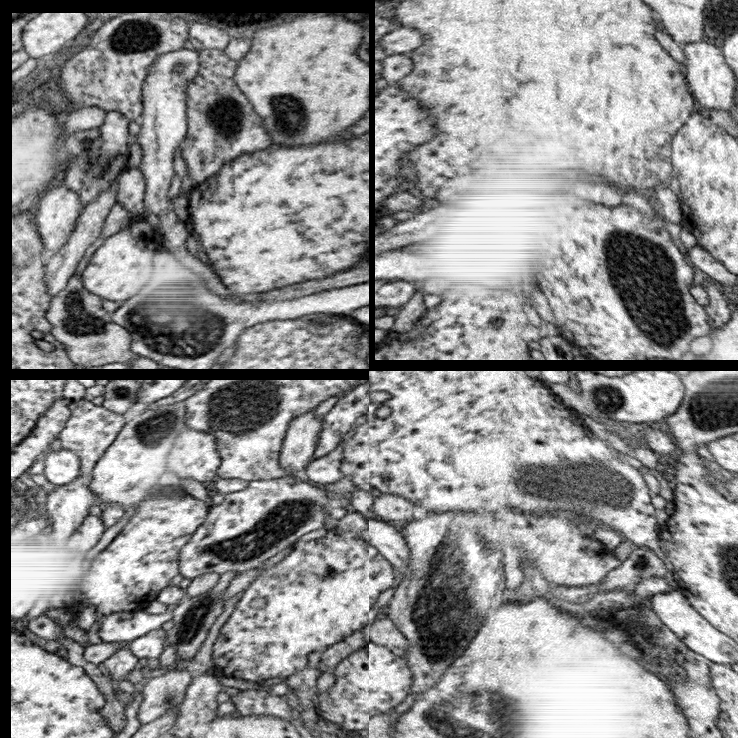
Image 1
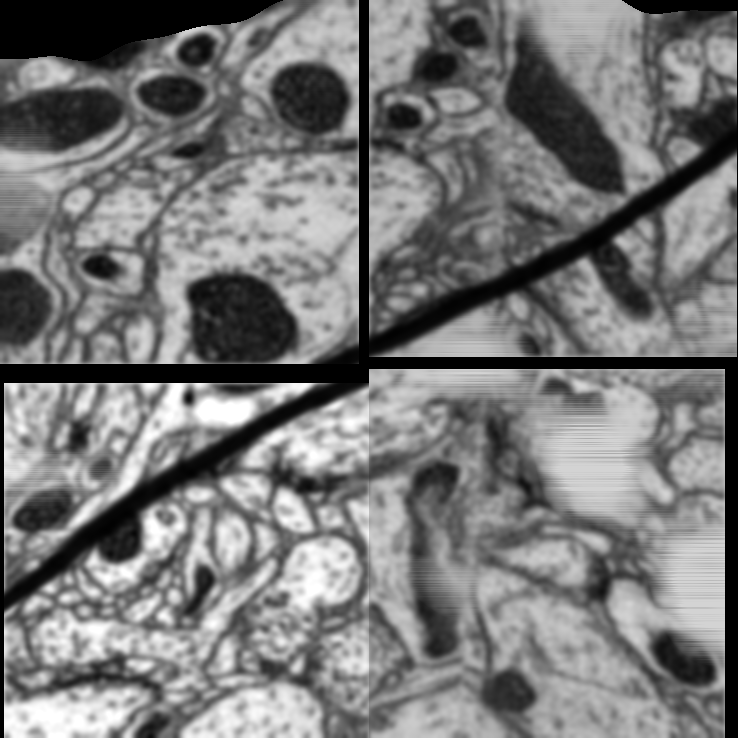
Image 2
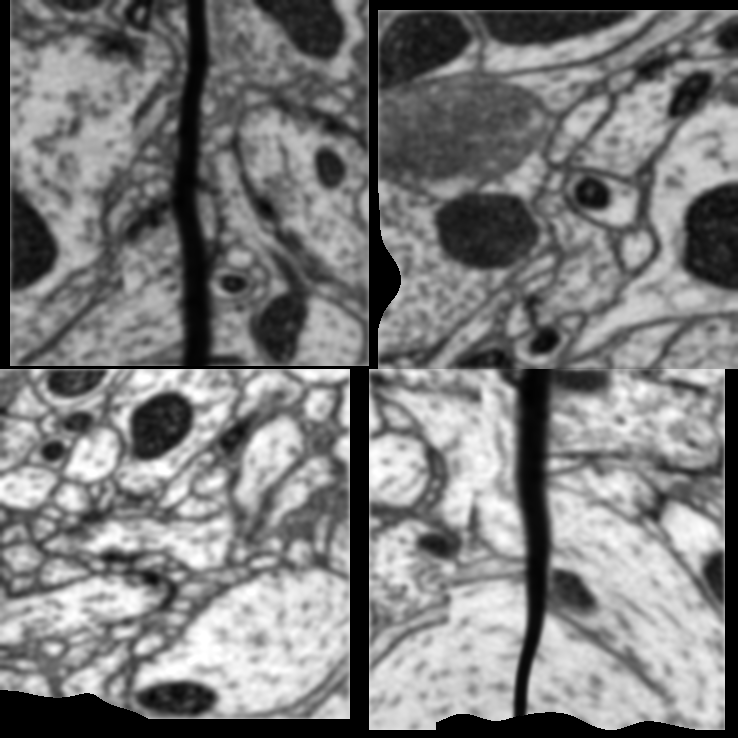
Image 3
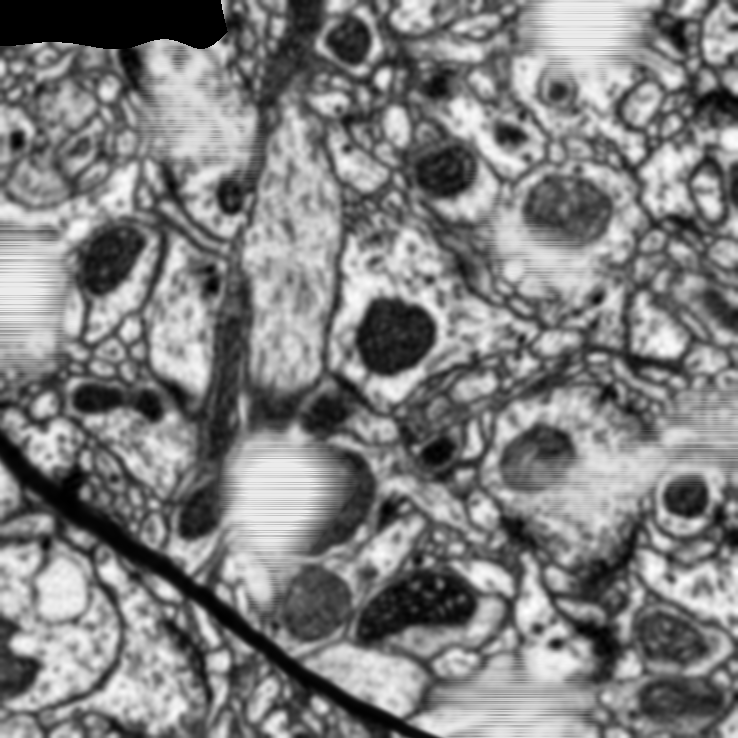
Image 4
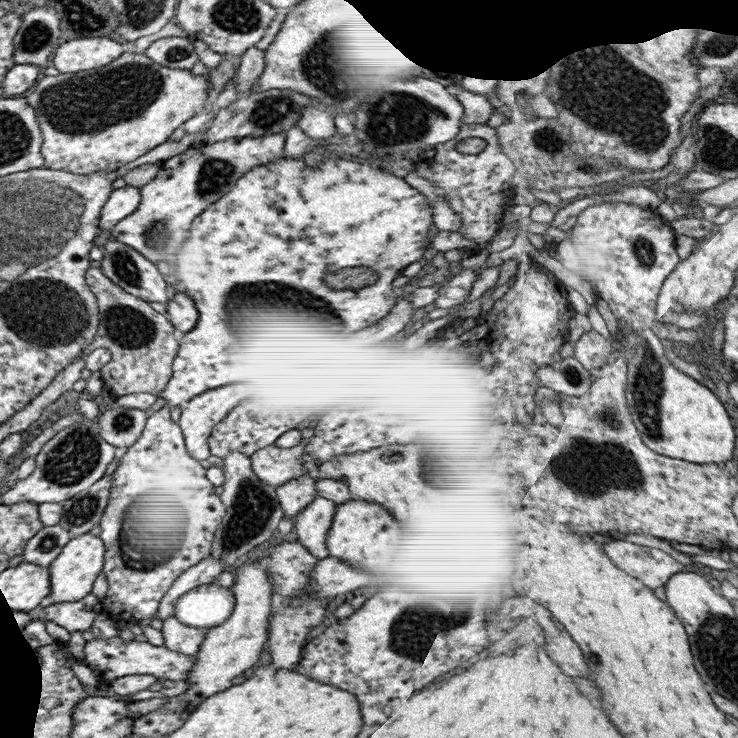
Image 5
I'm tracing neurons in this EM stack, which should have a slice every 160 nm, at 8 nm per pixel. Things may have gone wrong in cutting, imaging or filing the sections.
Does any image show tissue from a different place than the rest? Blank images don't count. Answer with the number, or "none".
4

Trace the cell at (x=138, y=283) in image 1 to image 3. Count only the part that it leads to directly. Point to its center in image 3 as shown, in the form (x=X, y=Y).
(x=670, y=89)

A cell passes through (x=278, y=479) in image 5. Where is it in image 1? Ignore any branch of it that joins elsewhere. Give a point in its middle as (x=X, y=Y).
(x=326, y=470)

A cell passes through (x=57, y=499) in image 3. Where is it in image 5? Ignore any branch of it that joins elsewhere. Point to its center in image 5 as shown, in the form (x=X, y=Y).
(x=71, y=615)

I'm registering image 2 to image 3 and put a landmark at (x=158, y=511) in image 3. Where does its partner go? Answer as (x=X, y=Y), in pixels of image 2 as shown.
(x=135, y=619)

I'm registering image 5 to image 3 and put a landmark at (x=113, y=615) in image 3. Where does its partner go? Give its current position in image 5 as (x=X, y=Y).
(x=109, y=737)

